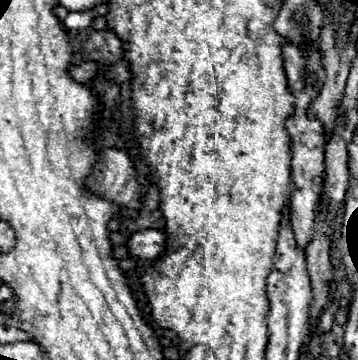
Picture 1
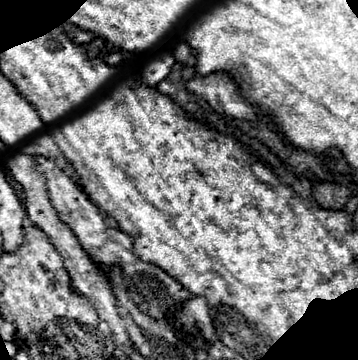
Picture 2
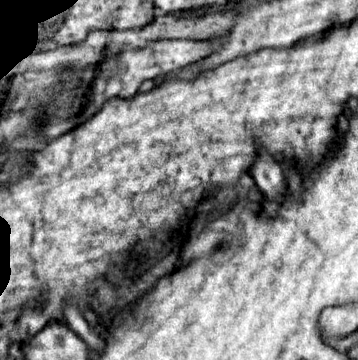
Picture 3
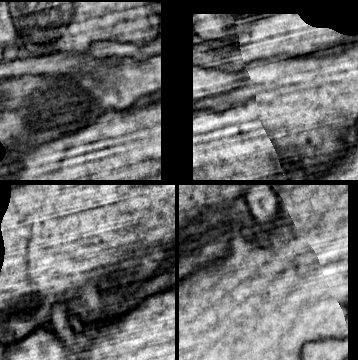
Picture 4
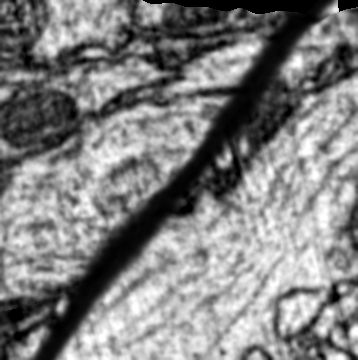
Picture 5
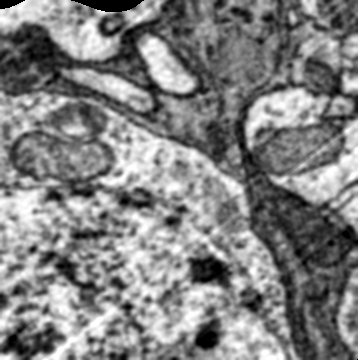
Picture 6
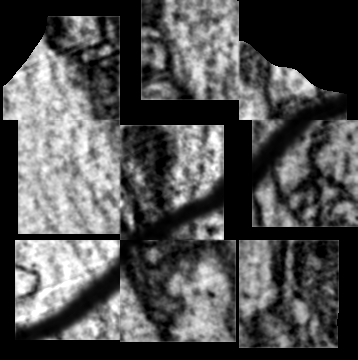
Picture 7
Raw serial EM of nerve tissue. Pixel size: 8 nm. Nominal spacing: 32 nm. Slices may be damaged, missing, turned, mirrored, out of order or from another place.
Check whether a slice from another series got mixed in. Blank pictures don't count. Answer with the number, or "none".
6

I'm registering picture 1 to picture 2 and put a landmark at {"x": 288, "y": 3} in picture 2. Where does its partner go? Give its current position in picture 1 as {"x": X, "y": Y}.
{"x": 13, "y": 201}

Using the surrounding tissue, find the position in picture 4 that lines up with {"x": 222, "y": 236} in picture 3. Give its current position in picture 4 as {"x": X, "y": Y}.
{"x": 211, "y": 261}

